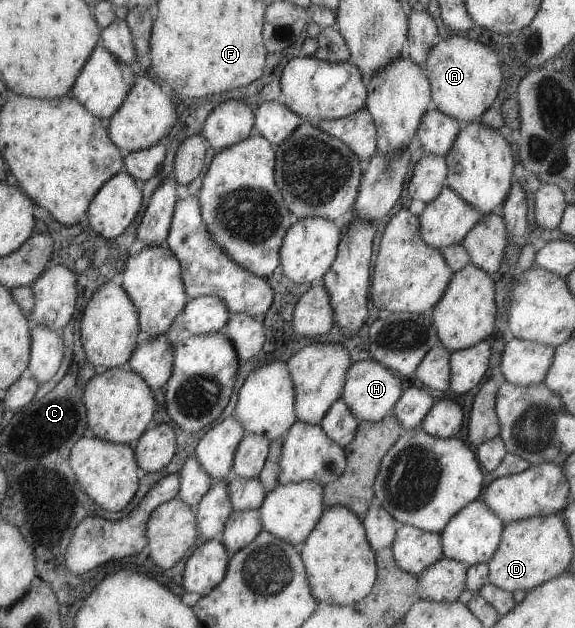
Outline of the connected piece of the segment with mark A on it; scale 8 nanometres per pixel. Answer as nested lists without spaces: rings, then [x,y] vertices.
[[[450,35],[428,51],[423,72],[428,79],[433,105],[440,113],[456,119],[460,127],[479,121],[482,113],[491,107],[502,83],[503,67],[490,45],[466,37]]]

